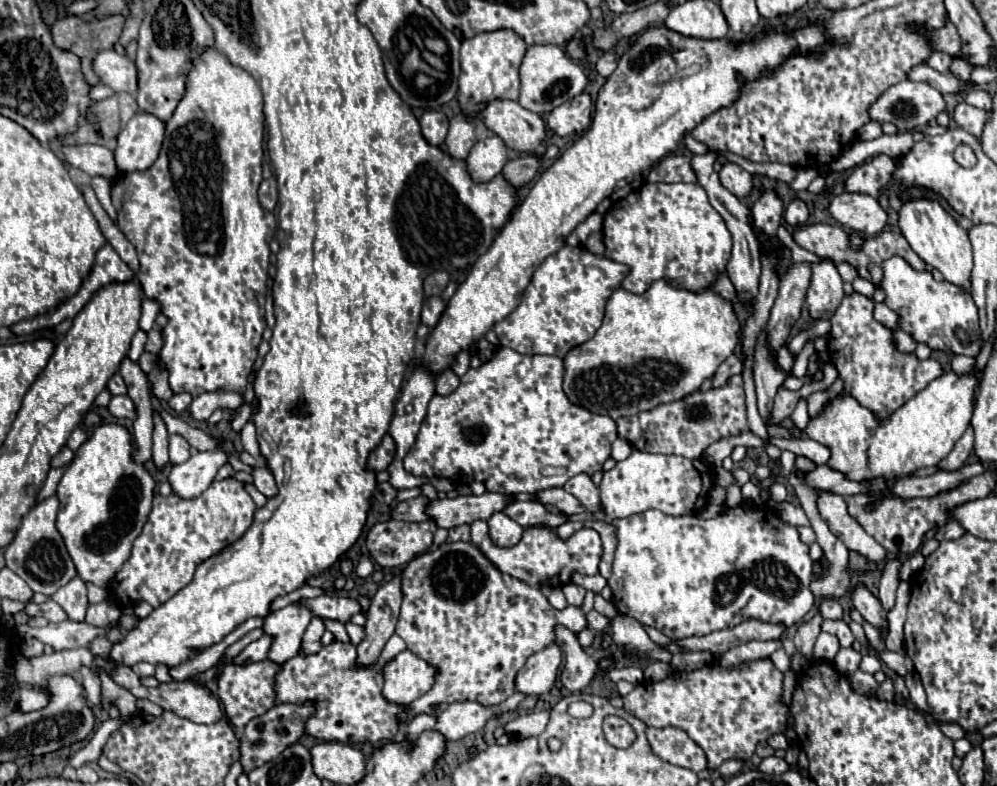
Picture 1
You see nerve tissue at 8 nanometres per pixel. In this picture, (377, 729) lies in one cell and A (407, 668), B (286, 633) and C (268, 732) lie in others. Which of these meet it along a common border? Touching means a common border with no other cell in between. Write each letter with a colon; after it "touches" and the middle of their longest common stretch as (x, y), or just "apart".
A: touches (383, 694)
B: touches (290, 658)
C: touches (299, 705)

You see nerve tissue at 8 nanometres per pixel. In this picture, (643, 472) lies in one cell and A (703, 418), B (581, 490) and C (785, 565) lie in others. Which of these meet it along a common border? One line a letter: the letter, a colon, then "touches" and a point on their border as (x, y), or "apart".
A: touches (666, 453)
B: touches (599, 496)
C: touches (657, 510)

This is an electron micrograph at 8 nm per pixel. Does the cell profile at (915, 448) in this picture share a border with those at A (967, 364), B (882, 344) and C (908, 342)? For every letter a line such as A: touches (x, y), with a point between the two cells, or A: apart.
A: touches (961, 373)
B: touches (896, 410)
C: apart

